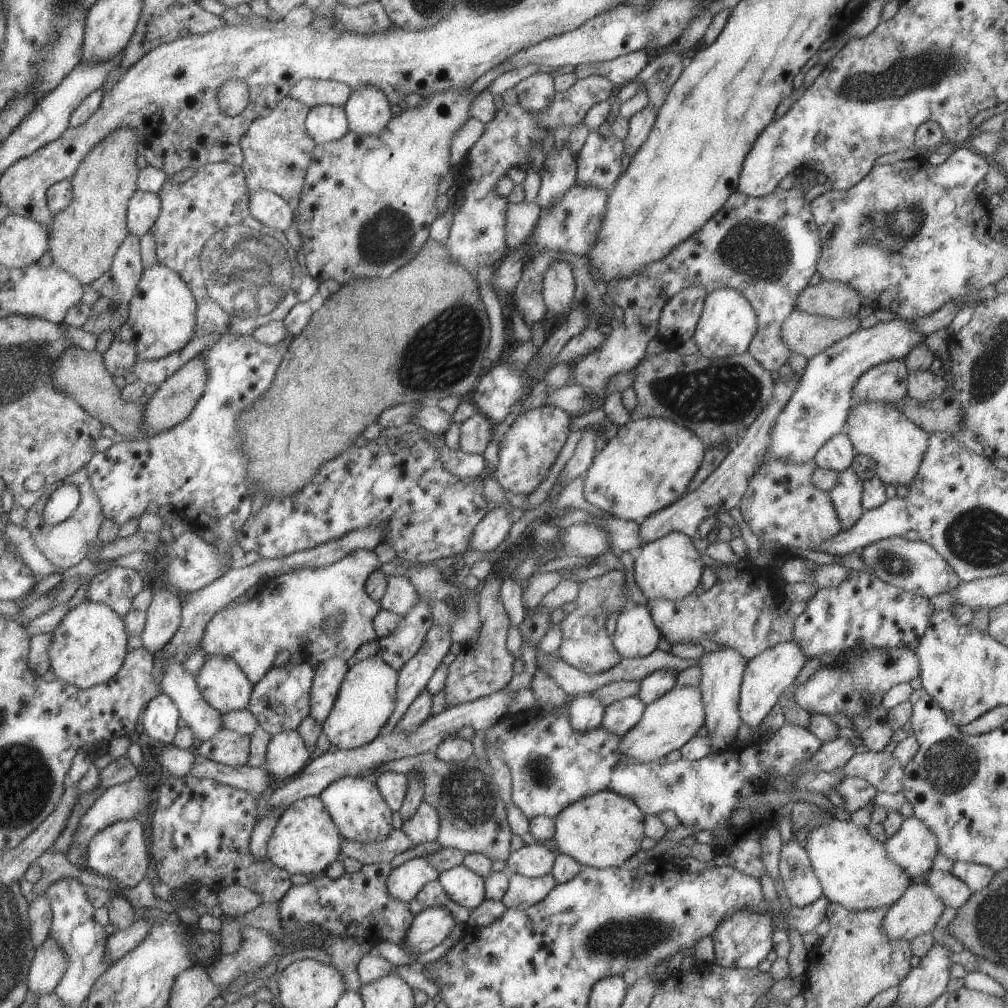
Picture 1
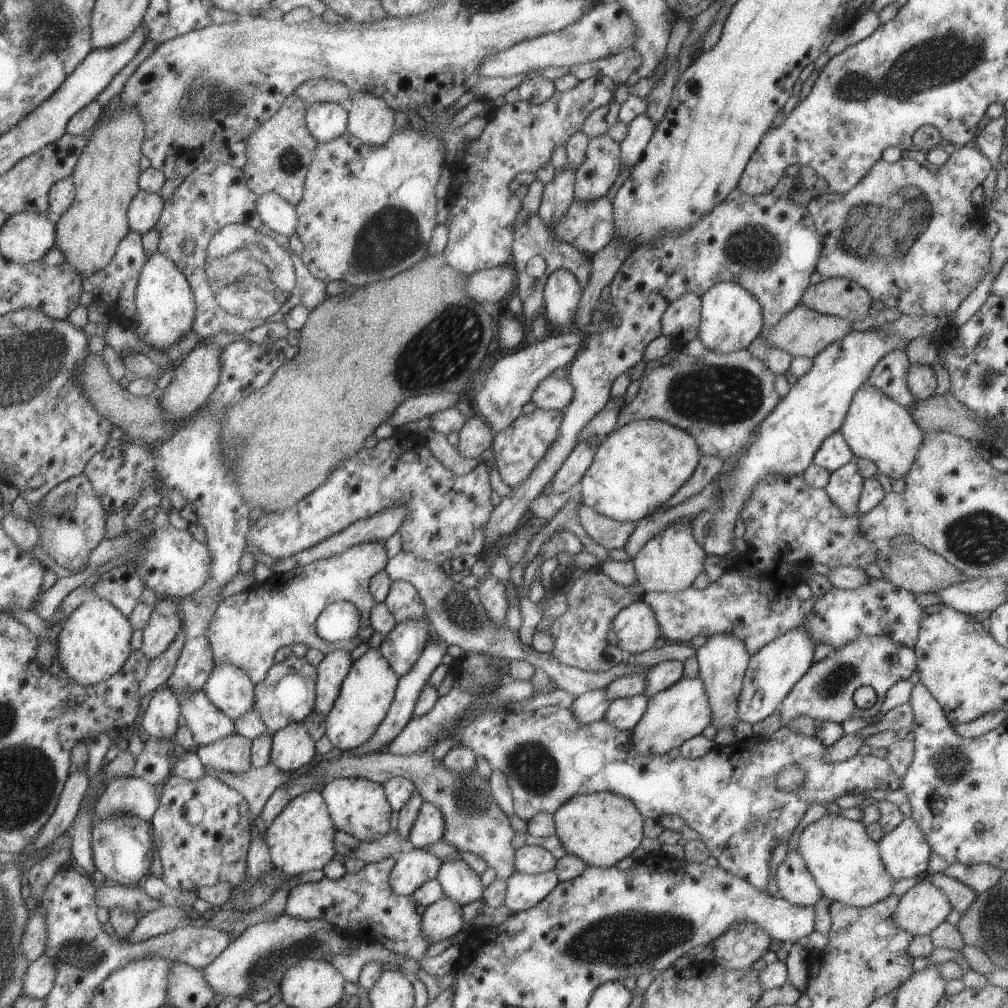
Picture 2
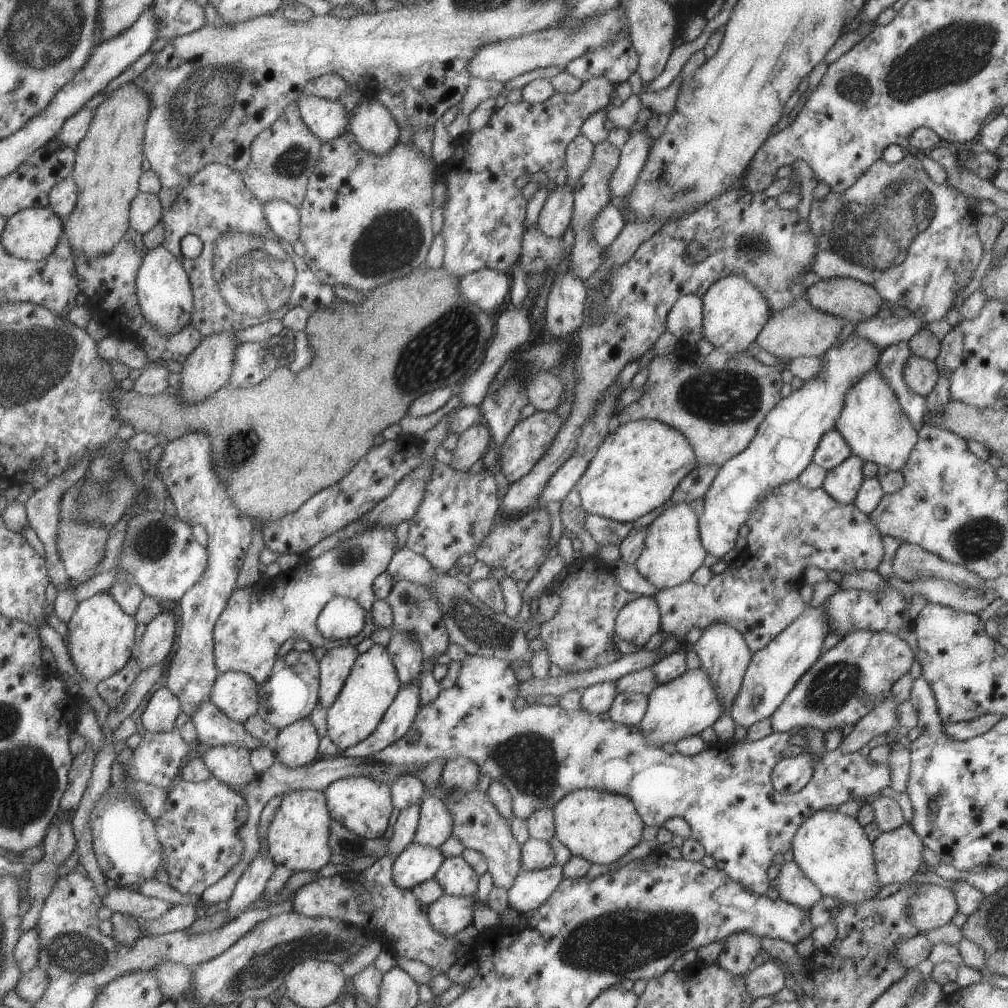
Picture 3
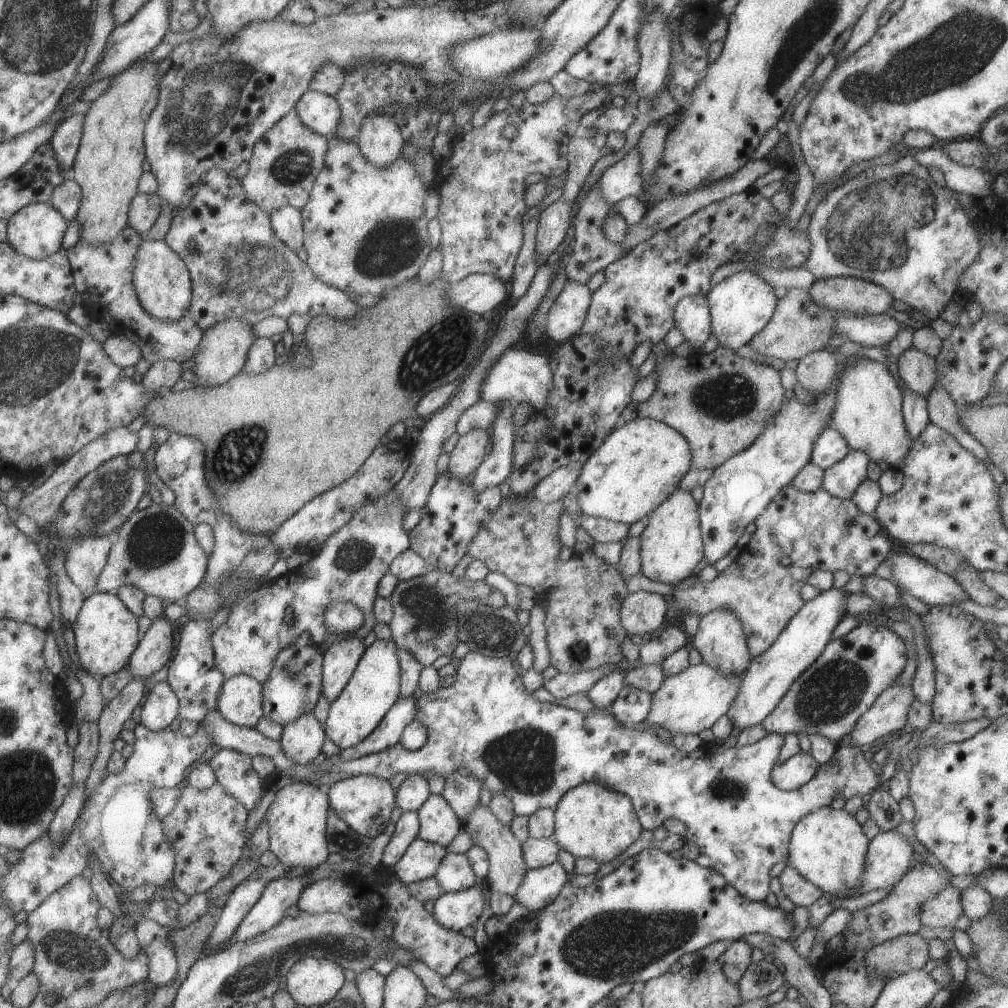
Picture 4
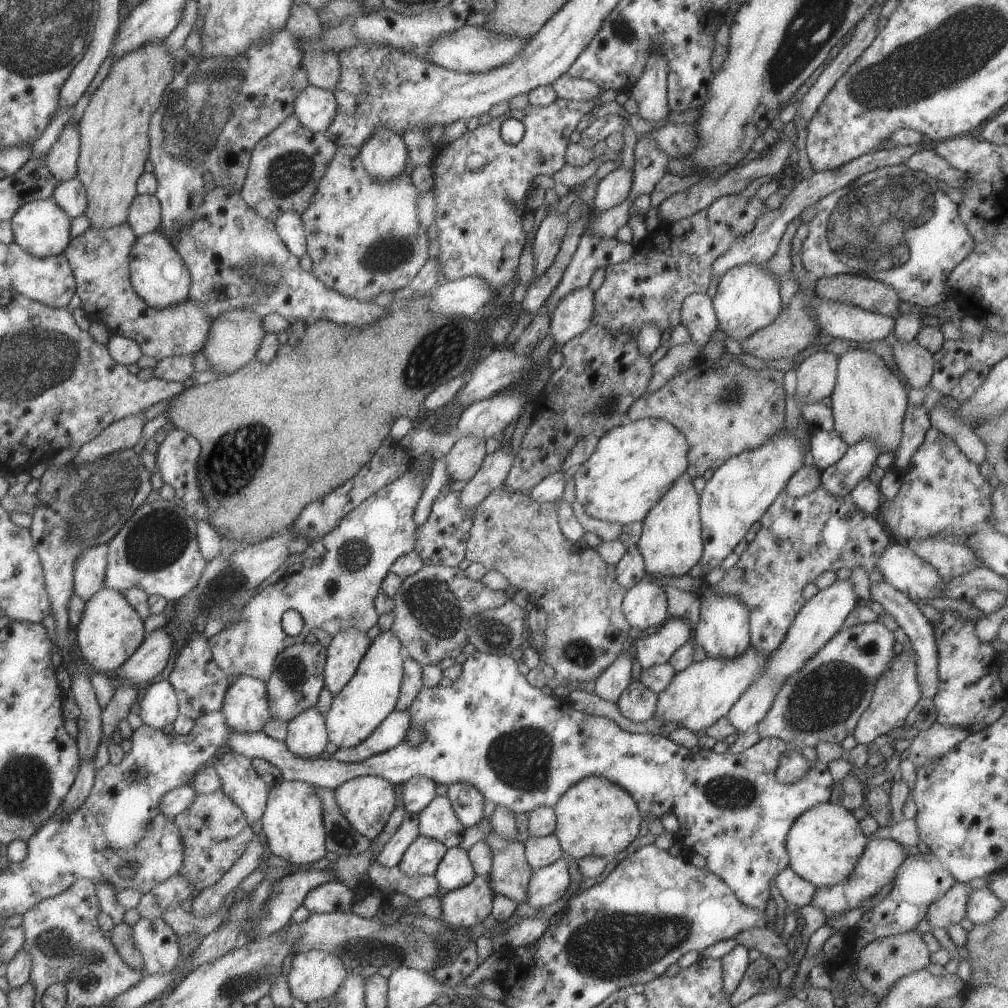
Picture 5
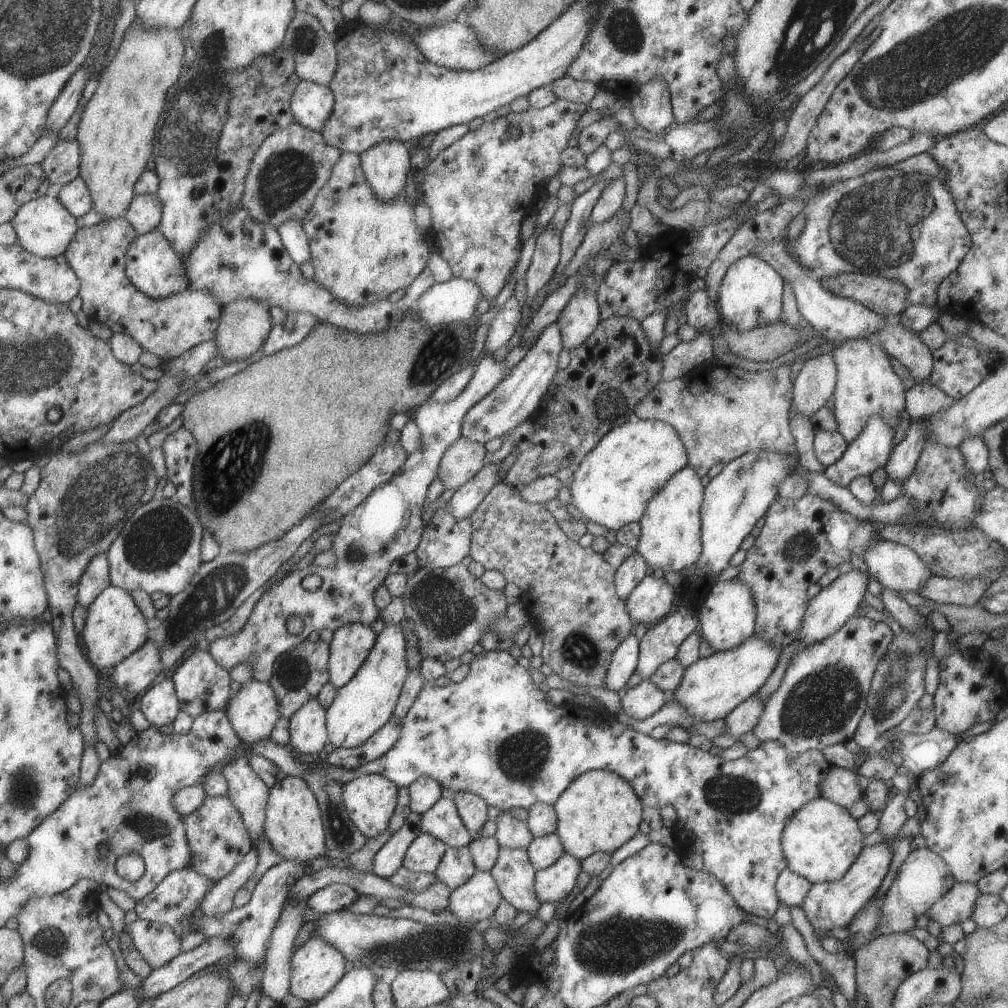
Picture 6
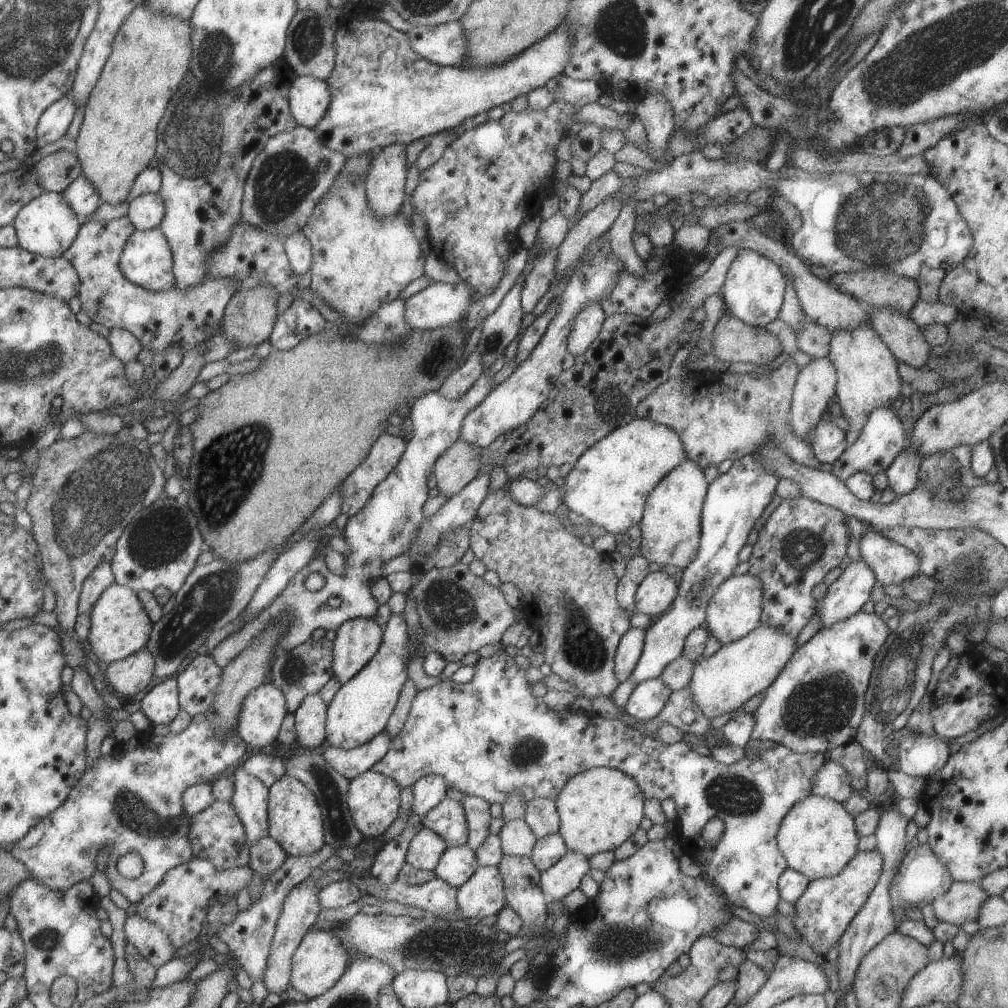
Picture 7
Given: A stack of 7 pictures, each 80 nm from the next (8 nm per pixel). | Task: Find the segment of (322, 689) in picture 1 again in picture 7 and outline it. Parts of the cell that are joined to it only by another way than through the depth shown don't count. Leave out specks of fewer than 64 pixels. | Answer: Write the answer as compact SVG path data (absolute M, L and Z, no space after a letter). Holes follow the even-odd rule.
M353 618L336 629L332 642L332 676L339 685L353 678L373 658L382 636L382 627L371 618Z

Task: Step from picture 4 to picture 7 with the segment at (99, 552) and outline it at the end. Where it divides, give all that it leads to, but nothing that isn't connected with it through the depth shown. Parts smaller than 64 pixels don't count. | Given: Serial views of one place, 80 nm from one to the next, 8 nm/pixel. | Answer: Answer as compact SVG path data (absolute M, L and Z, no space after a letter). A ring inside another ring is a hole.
M101 564L84 584L84 591L80 597L79 614L92 616L97 602L114 583L116 583L116 577L112 564Z

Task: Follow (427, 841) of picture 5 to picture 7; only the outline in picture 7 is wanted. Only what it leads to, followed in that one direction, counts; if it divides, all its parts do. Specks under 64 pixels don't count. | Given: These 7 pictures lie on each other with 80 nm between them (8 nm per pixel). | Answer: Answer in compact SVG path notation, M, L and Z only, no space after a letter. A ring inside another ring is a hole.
M422 826L409 840L406 851L406 864L423 871L433 871L441 854L447 849L447 844L435 832Z

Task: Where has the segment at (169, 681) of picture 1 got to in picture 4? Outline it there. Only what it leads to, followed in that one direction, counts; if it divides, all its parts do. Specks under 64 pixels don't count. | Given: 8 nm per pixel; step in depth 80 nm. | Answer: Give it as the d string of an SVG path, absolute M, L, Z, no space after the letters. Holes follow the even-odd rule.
M468 651L462 658L460 658L460 664L456 668L456 679L452 685L441 688L439 687L435 692L427 694L417 694L416 695L416 711L414 714L414 719L420 722L427 733L427 738L425 739L425 744L418 748L417 750L410 751L401 746L401 743L397 743L383 751L376 753L371 753L356 759L351 759L348 761L341 760L338 756L326 758L320 757L319 759L309 763L308 765L300 765L296 762L287 760L284 752L281 750L280 744L274 740L268 739L265 735L262 735L257 729L253 727L242 727L225 720L225 717L221 716L221 713L217 709L208 710L205 718L201 719L197 724L201 727L209 736L213 744L213 749L229 749L237 752L242 752L247 756L261 755L270 758L276 766L276 770L279 773L286 774L290 776L293 780L301 780L301 782L311 782L319 788L326 789L331 783L336 780L355 776L355 775L373 775L383 780L391 778L394 774L399 774L399 772L405 772L405 774L421 774L422 772L428 772L430 774L438 774L445 778L450 772L458 771L463 769L464 771L469 771L472 775L476 776L476 779L481 782L482 786L487 788L491 795L493 793L503 793L507 798L509 798L512 804L512 809L515 815L520 817L528 817L532 812L539 810L540 808L551 807L555 808L555 805L559 802L561 796L565 794L569 789L580 785L581 783L595 783L601 785L602 787L611 789L612 791L626 794L632 802L635 814L637 815L638 821L643 829L655 830L658 826L663 824L663 821L667 818L676 818L683 822L686 826L686 835L684 840L689 842L694 842L699 850L700 854L705 854L710 858L711 868L715 869L723 878L735 889L737 892L744 896L750 901L763 901L769 890L769 869L776 863L781 861L782 858L788 856L788 844L790 839L791 831L798 820L801 820L802 816L813 812L821 807L829 807L831 800L841 796L846 801L848 798L854 797L855 795L862 798L866 798L870 792L878 789L881 784L879 775L871 769L871 766L865 762L863 758L863 753L859 747L853 747L850 745L837 745L834 750L831 759L836 759L836 766L833 763L823 763L817 765L816 773L813 775L811 780L808 780L803 786L796 788L792 791L780 791L775 788L770 779L770 770L772 766L777 761L777 754L779 754L779 748L783 745L783 737L780 734L767 733L763 738L757 740L756 743L745 745L742 747L721 747L719 744L702 744L697 750L690 753L684 753L677 750L672 744L664 744L661 739L652 731L644 730L639 731L632 727L632 725L621 724L611 713L609 709L597 709L587 710L586 712L580 712L575 709L568 709L566 707L558 705L556 703L542 703L535 700L531 694L525 692L523 683L521 683L521 675L517 674L511 666L511 660L509 657L486 657L479 653L474 653Z

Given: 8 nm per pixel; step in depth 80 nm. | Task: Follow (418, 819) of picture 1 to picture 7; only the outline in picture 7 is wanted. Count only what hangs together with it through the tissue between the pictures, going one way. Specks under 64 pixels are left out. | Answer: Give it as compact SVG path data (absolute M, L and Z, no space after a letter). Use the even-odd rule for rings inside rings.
M446 797L421 818L421 825L435 832L437 836L441 836L447 847L467 843L468 829L466 822L465 812L463 812L463 806L460 802Z

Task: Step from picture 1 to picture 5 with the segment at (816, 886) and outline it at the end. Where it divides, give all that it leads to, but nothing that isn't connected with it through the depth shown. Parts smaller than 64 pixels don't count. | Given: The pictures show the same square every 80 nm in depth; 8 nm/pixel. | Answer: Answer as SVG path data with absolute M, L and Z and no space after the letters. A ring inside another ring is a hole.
M787 866L778 872L774 880L775 886L787 905L795 904L795 906L801 907L812 902L815 886L795 874L791 867Z

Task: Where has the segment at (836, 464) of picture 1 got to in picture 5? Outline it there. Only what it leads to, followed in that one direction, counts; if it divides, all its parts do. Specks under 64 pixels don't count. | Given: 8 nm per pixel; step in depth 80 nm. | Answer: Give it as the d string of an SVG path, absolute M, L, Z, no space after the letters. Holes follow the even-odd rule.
M813 429L808 441L812 464L820 471L835 464L845 454L848 447L834 430Z

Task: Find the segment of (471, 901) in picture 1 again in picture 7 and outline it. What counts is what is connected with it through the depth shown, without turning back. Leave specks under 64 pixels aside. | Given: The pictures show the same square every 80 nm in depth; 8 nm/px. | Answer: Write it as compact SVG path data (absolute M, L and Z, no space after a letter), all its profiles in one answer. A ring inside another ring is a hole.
M466 844L448 847L441 854L435 869L437 879L443 880L453 888L461 887L478 868L477 858Z

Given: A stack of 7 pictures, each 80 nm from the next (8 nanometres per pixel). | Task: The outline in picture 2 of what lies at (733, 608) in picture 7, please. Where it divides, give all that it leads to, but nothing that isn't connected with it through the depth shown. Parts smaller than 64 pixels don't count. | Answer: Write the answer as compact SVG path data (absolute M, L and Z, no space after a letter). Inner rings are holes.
M714 634L707 638L703 646L696 648L695 657L698 662L698 676L703 683L710 708L710 724L715 730L719 727L734 728L738 721L738 694L750 657L745 646L733 635Z

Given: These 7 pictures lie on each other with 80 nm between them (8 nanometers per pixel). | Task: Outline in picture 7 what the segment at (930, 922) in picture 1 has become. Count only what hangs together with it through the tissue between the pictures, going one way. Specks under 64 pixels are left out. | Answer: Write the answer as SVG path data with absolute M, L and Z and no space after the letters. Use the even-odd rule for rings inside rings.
M954 881L951 882L949 890L943 896L935 896L935 899L930 904L938 922L947 922L961 927L964 923L977 920L979 910L983 906L983 902L987 902L987 900L989 900L989 895L981 888L979 882Z

